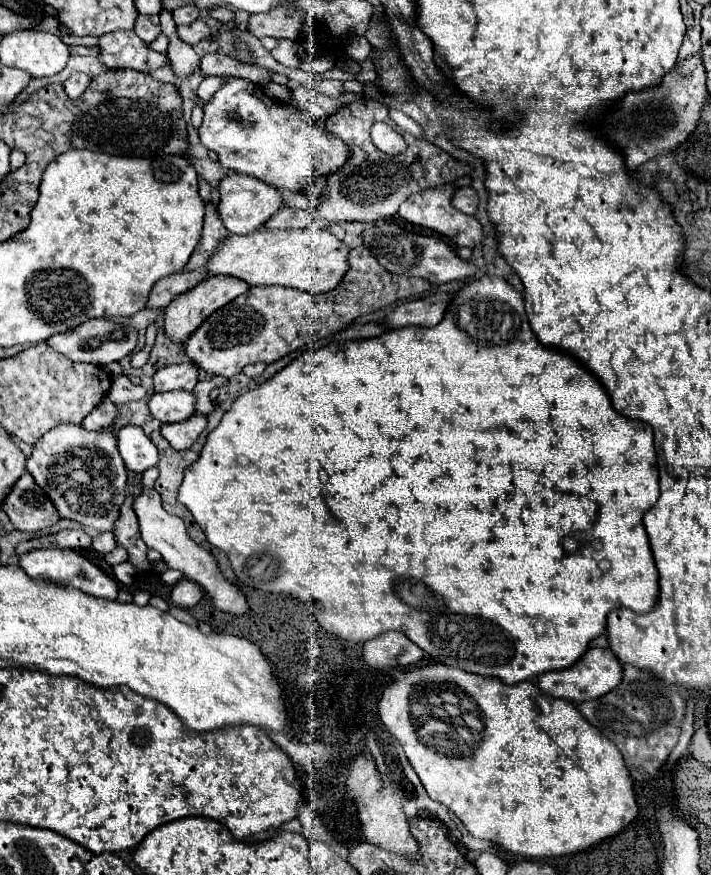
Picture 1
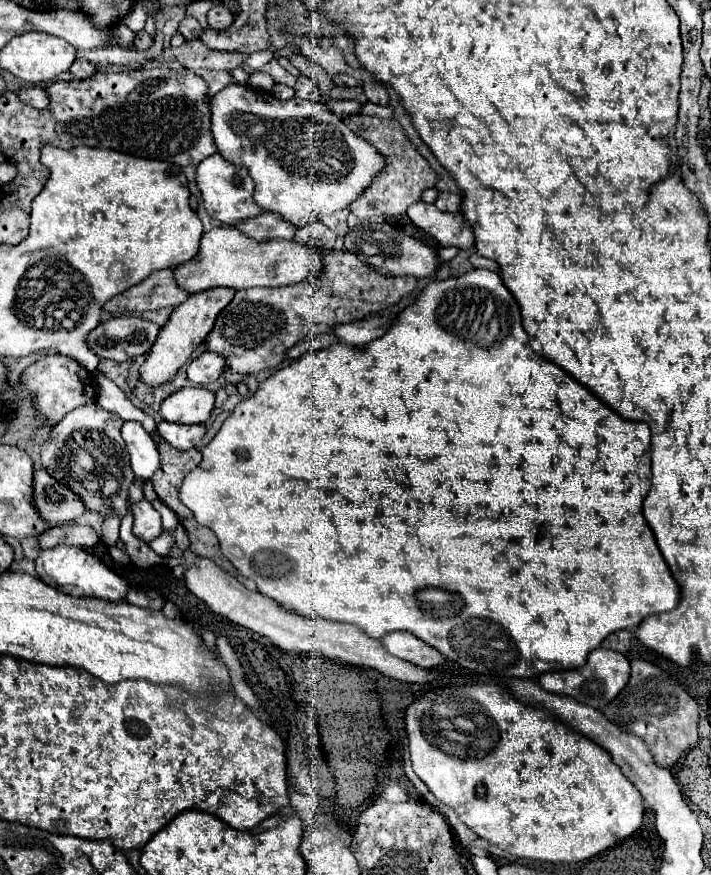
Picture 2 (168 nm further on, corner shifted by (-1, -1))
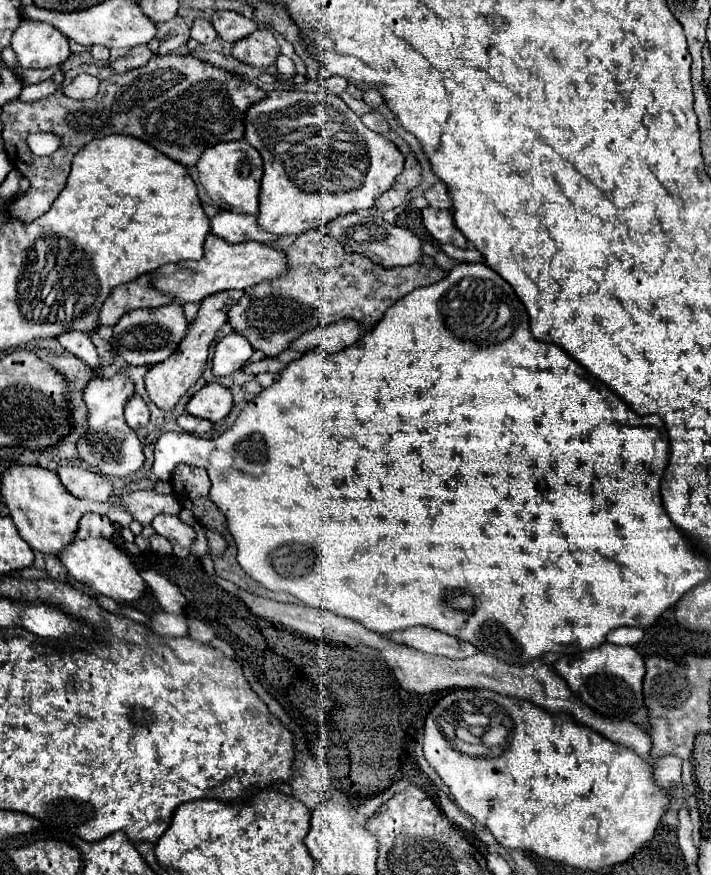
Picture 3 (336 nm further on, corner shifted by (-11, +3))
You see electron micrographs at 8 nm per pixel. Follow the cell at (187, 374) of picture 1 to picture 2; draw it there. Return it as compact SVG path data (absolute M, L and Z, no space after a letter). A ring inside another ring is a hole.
M204 352L194 362L188 364L188 380L206 386L220 378L226 368L226 358L216 352Z

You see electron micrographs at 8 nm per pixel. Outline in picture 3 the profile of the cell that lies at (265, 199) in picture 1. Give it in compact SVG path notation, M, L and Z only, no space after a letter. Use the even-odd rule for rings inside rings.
M246 140L224 142L208 148L204 156L200 156L198 164L198 178L208 196L220 210L232 210L240 214L256 214L258 212L258 192L262 180L262 158L256 148L248 146Z

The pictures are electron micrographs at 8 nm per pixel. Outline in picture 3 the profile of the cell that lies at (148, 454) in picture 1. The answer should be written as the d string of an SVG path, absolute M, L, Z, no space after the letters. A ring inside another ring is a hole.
M136 394L128 400L124 410L126 410L124 412L126 414L126 424L130 428L134 428L134 430L138 430L138 428L142 428L142 426L146 426L150 422L150 410L148 410L146 402Z

